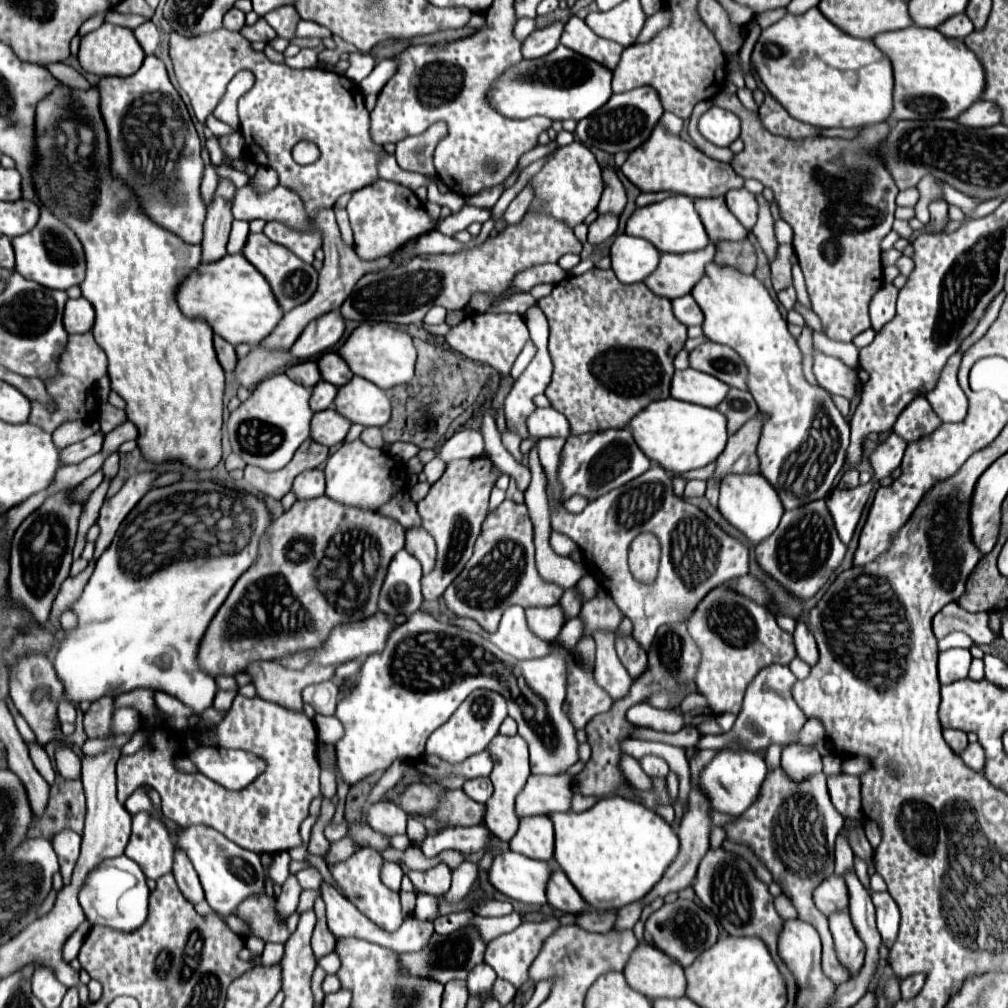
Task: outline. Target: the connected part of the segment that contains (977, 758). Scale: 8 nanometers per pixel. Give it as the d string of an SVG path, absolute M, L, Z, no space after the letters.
M971 743L965 751L963 751L963 755L961 755L961 759L963 759L963 763L967 765L967 767L971 767L971 769L975 769L975 771L983 771L983 767L985 767L985 751L983 751L983 747L979 745L979 743Z

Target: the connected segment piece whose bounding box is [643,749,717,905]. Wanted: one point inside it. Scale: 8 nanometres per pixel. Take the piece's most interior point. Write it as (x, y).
(693, 832)

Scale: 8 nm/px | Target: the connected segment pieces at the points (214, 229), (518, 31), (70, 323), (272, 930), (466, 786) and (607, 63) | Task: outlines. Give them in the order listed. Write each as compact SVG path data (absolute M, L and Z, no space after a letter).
M219 177L219 185L211 203L207 205L207 219L203 227L203 263L217 261L227 255L227 239L231 231L231 203L235 197L235 185L231 179Z
M524 17L517 21L514 28L514 35L519 41L523 42L535 29L535 20Z
M67 299L65 303L65 315L63 315L63 327L67 333L87 333L93 327L95 311L93 305L85 299Z
M257 893L249 899L243 899L241 905L235 909L235 915L243 923L247 923L251 935L263 939L265 943L285 943L291 933L287 929L287 919L279 915L275 905L275 897L269 897L267 893Z
M479 777L463 783L463 791L477 803L487 803L487 799L493 795L493 783L489 777Z
M571 17L565 23L561 43L565 47L569 47L571 51L575 51L575 53L579 53L579 55L583 55L583 57L587 57L587 59L611 69L611 71L617 67L623 49L625 49L623 45L619 45L615 41L597 37L579 17Z

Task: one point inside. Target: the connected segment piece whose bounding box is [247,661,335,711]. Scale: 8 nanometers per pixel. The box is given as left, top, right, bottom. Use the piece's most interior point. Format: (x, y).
(274, 683)

